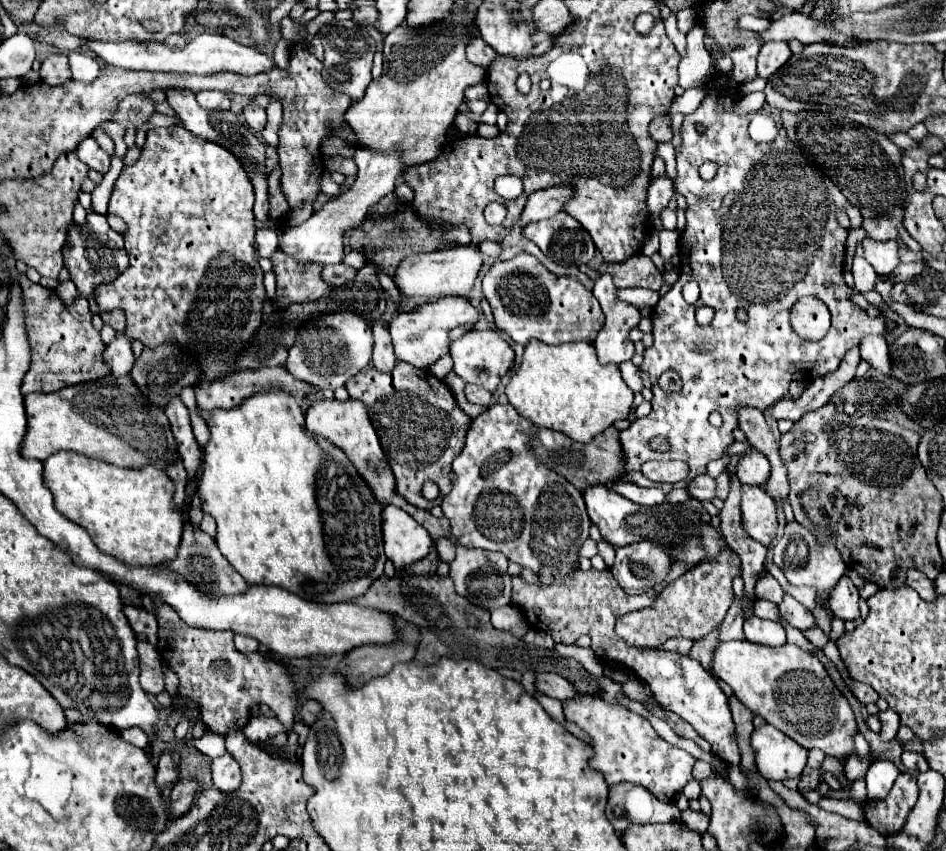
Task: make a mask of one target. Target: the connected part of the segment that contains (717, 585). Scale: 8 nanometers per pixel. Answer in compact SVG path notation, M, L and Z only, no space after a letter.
M726 544L716 558L708 558L686 570L678 580L670 582L648 610L626 614L616 624L616 634L632 646L660 646L670 638L688 638L692 642L720 628L730 604L734 602L732 580L742 574L740 556Z

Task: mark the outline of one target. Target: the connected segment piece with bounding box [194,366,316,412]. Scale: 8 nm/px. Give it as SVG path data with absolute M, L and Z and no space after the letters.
M276 366L276 368L260 368L260 370L242 370L242 372L236 372L232 376L226 376L222 380L216 380L216 382L200 382L194 386L194 392L196 392L196 402L198 402L198 408L202 410L218 410L218 408L232 408L232 406L238 406L244 398L250 398L258 392L266 392L266 390L284 390L292 396L296 394L310 394L310 392L316 392L314 386L294 378L284 366Z

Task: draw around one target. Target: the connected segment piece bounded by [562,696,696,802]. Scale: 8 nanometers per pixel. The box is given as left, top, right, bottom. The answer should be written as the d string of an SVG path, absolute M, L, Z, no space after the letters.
M576 696L562 704L566 720L578 724L592 736L594 758L590 760L590 766L602 772L610 786L620 782L640 784L648 788L660 802L672 802L674 796L692 778L692 766L696 758L690 756L686 750L668 744L662 736L658 736L658 732L646 718L630 712L620 704L612 706L600 702L600 698Z

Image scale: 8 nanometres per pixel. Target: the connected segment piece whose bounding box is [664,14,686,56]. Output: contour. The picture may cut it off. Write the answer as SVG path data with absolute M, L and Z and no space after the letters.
M670 14L670 18L666 18L664 24L666 24L666 34L668 34L668 38L674 42L678 54L684 56L684 54L686 54L686 36L676 28L676 16Z

